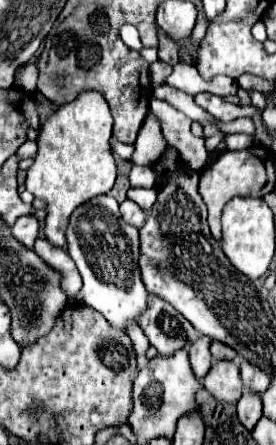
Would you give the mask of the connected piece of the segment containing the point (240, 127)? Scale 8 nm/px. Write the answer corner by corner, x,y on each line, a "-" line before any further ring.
239,117
239,119
229,121
229,123
217,121
217,125
221,127
223,133
247,133
247,135
253,135
255,133
255,125
253,123
247,123
247,117

